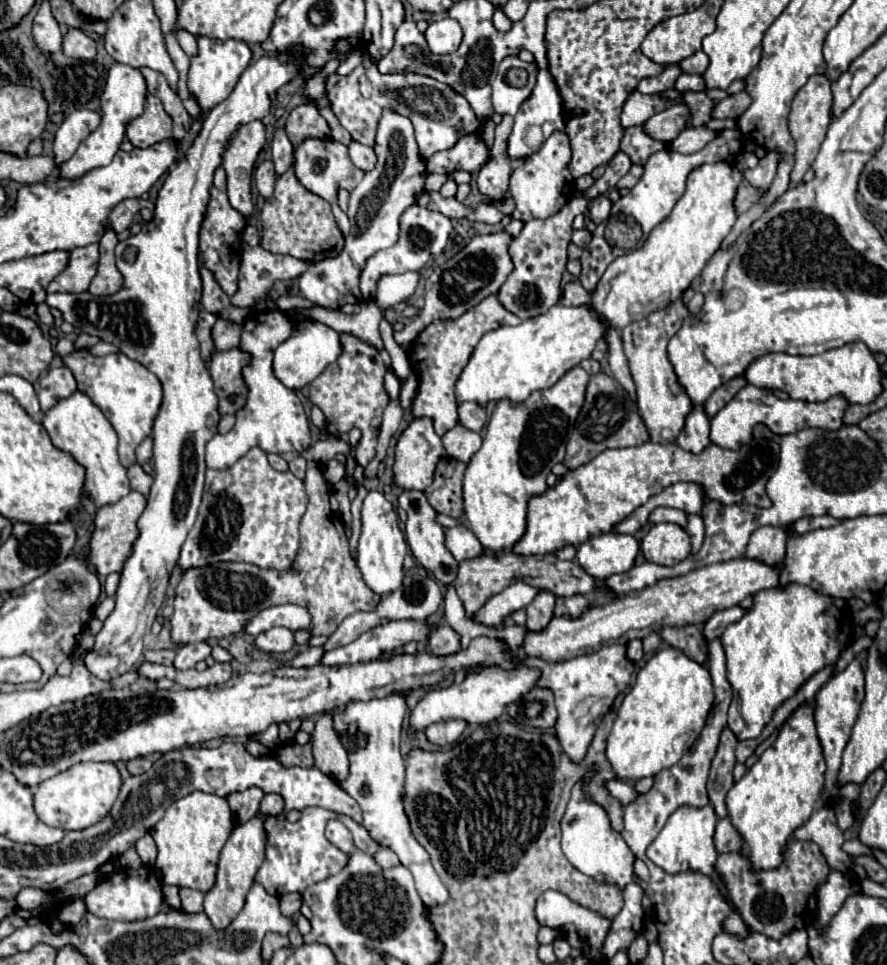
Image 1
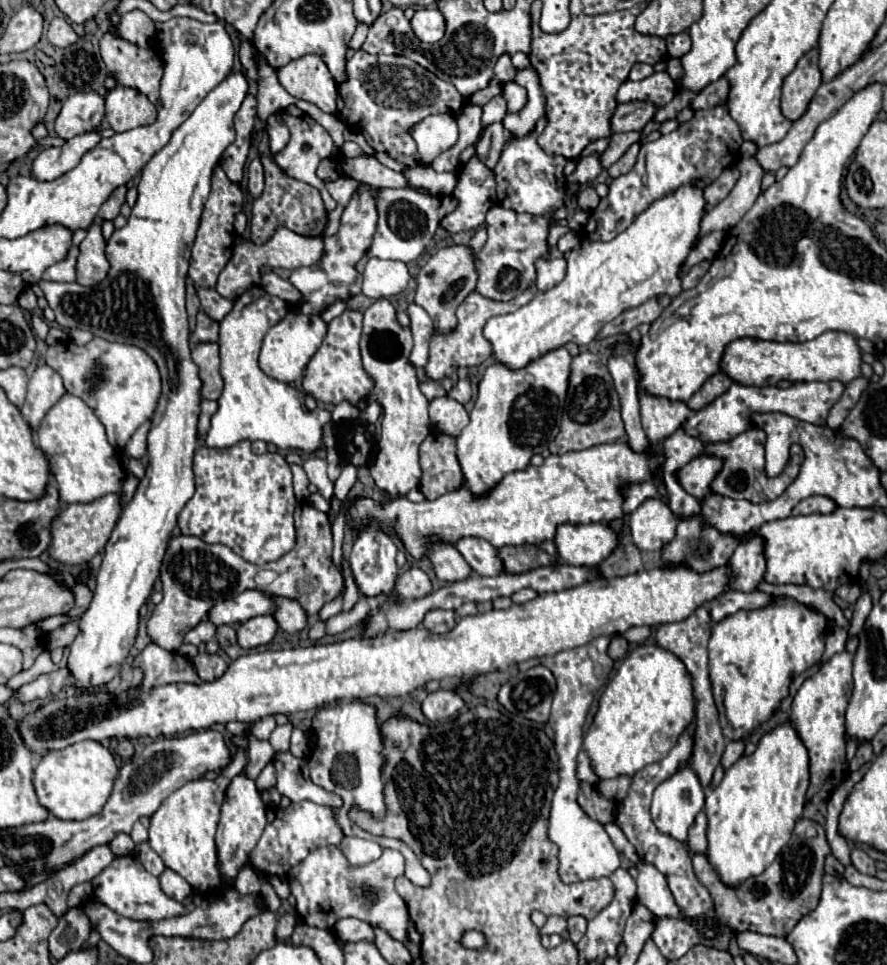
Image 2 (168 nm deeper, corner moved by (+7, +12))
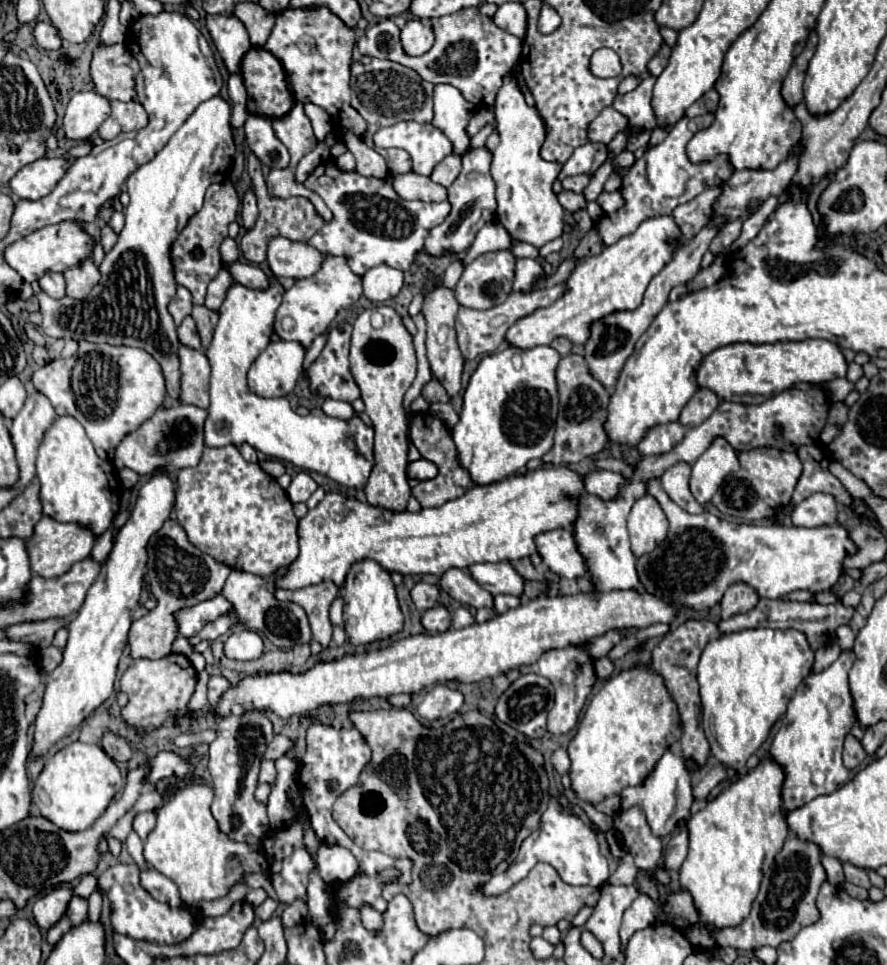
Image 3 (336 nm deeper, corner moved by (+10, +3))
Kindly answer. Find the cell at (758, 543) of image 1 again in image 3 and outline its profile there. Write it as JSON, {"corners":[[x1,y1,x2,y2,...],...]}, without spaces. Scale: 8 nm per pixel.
{"corners":[[734,584,730,590,726,590,720,606,722,606,722,620,732,618,736,614,748,612,758,604,758,594,746,584]]}

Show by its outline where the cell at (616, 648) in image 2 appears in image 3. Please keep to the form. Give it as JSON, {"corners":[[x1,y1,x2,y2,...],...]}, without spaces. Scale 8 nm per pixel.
{"corners":[[600,658,600,660,594,660,594,670,596,670,598,680,606,680,612,674,614,666,612,666,612,662,608,658]]}

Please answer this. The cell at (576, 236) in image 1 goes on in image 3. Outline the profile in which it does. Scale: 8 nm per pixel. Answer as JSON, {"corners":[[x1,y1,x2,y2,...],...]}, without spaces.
{"corners":[[514,242,510,250,516,258,538,258,538,250,526,242]]}

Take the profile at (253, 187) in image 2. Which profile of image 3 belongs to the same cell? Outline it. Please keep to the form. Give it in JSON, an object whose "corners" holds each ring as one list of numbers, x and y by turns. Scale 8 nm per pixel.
{"corners":[[248,190,244,200,242,200,242,226,246,230,250,230,256,222,256,216,258,216,258,206,256,206,256,196,254,196,254,190]]}

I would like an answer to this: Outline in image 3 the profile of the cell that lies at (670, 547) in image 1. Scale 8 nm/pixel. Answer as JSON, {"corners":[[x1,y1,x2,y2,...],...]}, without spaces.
{"corners":[[644,494,638,498,628,514,628,532,630,532,630,544,632,552,636,556,648,554,666,538,668,530,668,520,660,504,656,502,654,496]]}

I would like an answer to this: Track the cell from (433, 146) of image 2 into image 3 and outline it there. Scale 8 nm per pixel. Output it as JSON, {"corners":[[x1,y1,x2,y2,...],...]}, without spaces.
{"corners":[[398,122,394,126,382,128,378,134,374,134,374,144,382,148,404,148,414,162,414,172,424,176,430,176,436,164,444,156,452,154,450,140,440,130,418,122]]}

